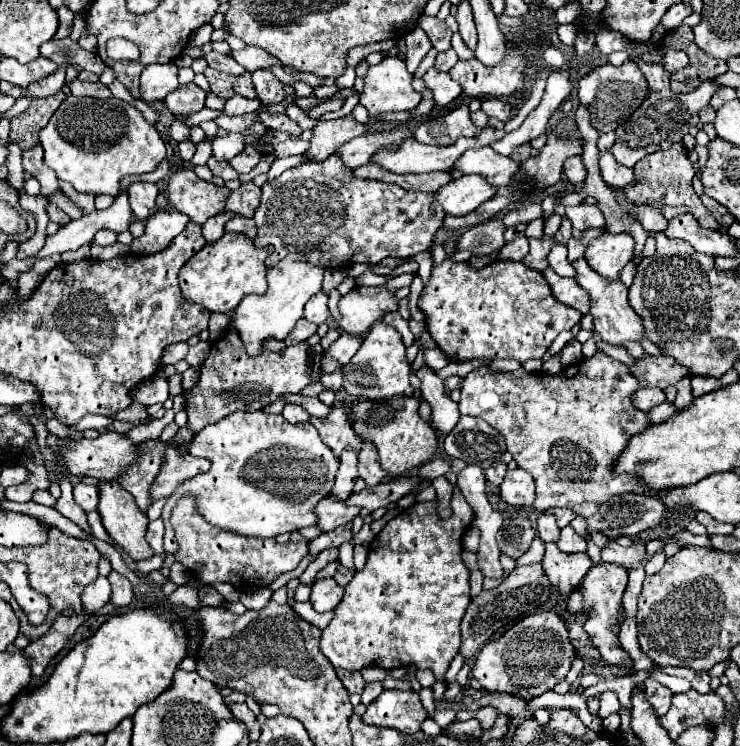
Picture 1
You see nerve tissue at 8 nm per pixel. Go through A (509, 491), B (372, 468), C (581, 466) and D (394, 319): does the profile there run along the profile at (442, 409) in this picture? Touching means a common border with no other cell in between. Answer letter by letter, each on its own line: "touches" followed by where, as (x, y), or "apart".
A: apart
B: apart
C: touches (459, 409)
D: apart

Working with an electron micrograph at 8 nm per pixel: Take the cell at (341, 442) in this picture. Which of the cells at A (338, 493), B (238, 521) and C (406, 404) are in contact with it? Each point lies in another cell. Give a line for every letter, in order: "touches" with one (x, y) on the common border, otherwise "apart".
A: touches (347, 449)
B: touches (322, 440)
C: touches (351, 425)

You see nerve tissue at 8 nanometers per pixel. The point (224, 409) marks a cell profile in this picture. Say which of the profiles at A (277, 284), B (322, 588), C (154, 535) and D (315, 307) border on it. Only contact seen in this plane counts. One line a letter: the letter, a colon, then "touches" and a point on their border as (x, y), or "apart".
A: touches (243, 341)
B: apart
C: apart
D: apart

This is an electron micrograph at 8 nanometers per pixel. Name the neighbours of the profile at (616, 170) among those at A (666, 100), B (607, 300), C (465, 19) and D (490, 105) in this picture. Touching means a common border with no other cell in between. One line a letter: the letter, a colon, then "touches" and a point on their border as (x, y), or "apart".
A: touches (619, 162)
B: apart
C: apart
D: apart

